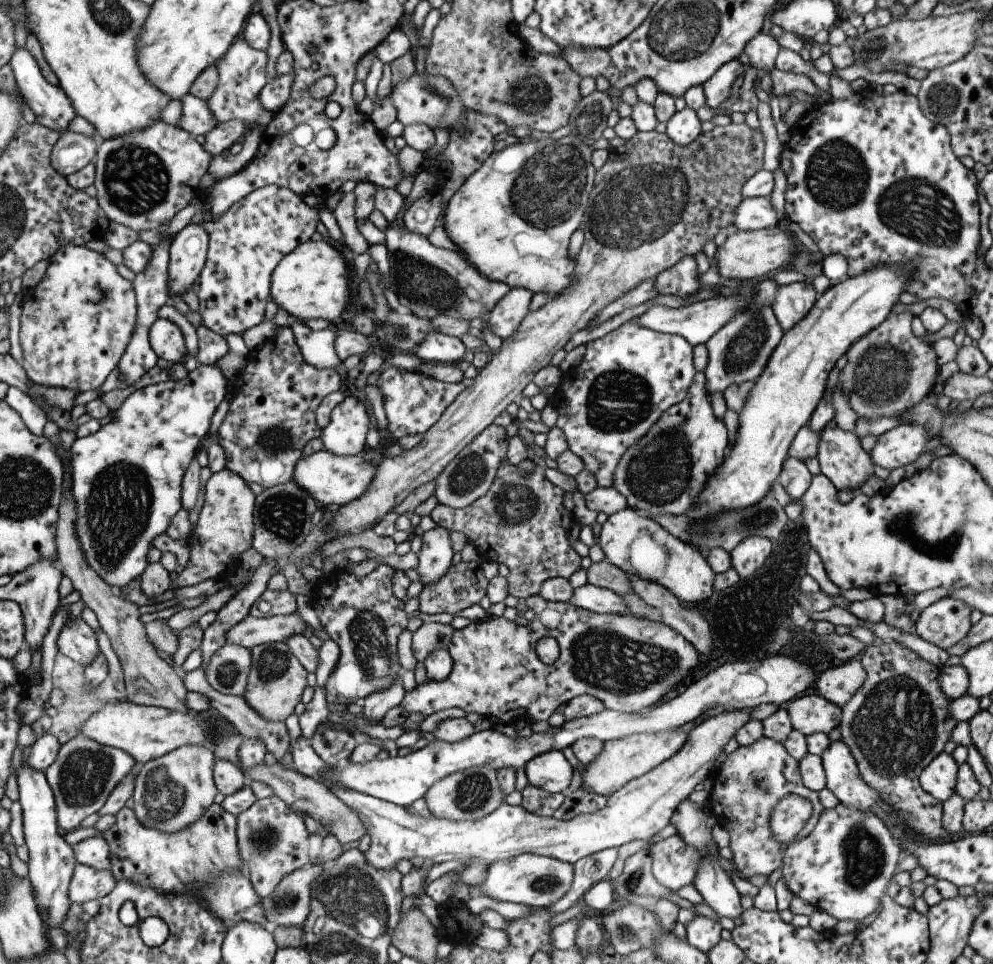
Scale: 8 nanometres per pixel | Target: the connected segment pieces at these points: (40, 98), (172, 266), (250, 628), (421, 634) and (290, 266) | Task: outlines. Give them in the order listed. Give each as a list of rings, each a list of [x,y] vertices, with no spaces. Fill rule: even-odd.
[[[27,48],[19,49],[14,53],[10,64],[13,68],[16,84],[26,98],[28,106],[36,115],[36,120],[59,134],[69,131],[68,124],[76,115],[72,104],[59,85],[49,84],[49,81],[43,76],[39,63],[31,54],[31,51]]]
[[[200,224],[179,228],[169,242],[167,288],[170,296],[181,296],[197,282],[203,268],[209,236]]]
[[[296,612],[259,618],[247,614],[241,622],[229,629],[225,638],[227,642],[242,646],[249,651],[254,646],[285,641],[293,635],[309,637],[306,626],[309,625]]]
[[[421,623],[412,632],[412,652],[417,662],[427,658],[427,654],[437,649],[446,649],[454,630],[451,625],[441,623]]]
[[[307,240],[288,252],[271,272],[269,299],[287,312],[289,319],[323,319],[328,322],[352,311],[354,285],[348,273],[351,266],[341,253],[326,241]]]

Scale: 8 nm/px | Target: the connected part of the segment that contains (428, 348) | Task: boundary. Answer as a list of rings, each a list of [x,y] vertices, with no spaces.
[[[431,330],[423,338],[423,342],[419,342],[414,354],[419,360],[423,360],[423,363],[457,365],[465,354],[465,347],[458,337]]]

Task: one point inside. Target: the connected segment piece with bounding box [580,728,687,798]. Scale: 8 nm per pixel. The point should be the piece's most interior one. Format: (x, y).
(620, 761)

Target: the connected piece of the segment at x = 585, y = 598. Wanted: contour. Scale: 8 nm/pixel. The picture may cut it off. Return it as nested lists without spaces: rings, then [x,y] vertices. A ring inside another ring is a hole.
[[[585,585],[574,588],[569,603],[576,607],[594,613],[627,615],[628,606],[621,595],[615,594],[611,589]]]

